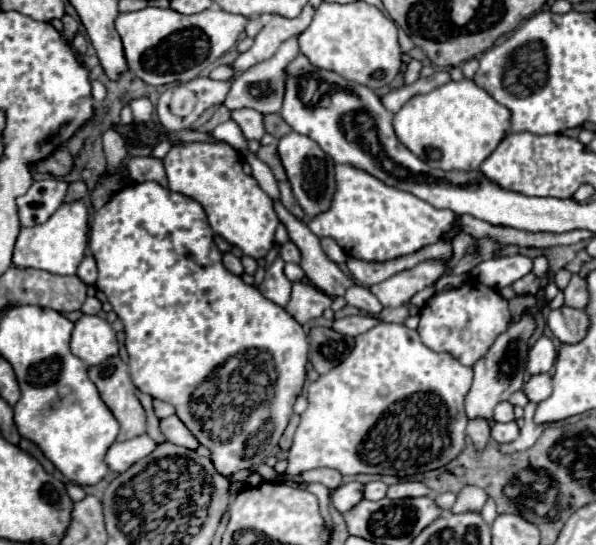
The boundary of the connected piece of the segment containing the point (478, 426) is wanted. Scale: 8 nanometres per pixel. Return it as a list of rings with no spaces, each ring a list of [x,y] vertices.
[[[473,418],[467,424],[467,436],[473,440],[473,444],[477,446],[477,450],[483,450],[487,440],[491,438],[491,426],[489,420],[485,418]]]

